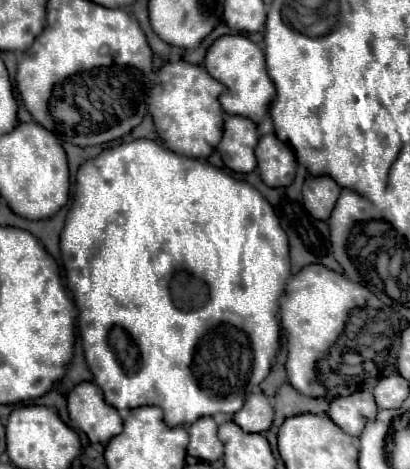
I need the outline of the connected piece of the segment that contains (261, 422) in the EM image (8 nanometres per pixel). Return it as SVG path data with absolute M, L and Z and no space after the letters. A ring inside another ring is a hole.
M251 394L245 406L233 416L245 432L267 432L273 424L273 406L265 394Z

